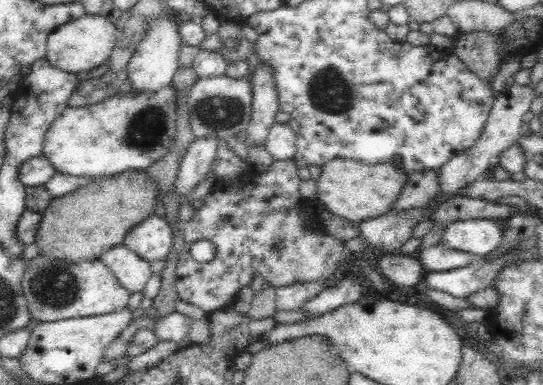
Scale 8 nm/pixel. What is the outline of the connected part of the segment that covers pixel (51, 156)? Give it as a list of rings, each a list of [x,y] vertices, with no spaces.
[[[174,86],[150,94],[124,94],[112,96],[96,104],[66,107],[52,122],[43,138],[42,154],[56,172],[70,176],[109,177],[127,170],[146,169],[162,156],[169,154],[168,146],[176,134],[176,90]]]

